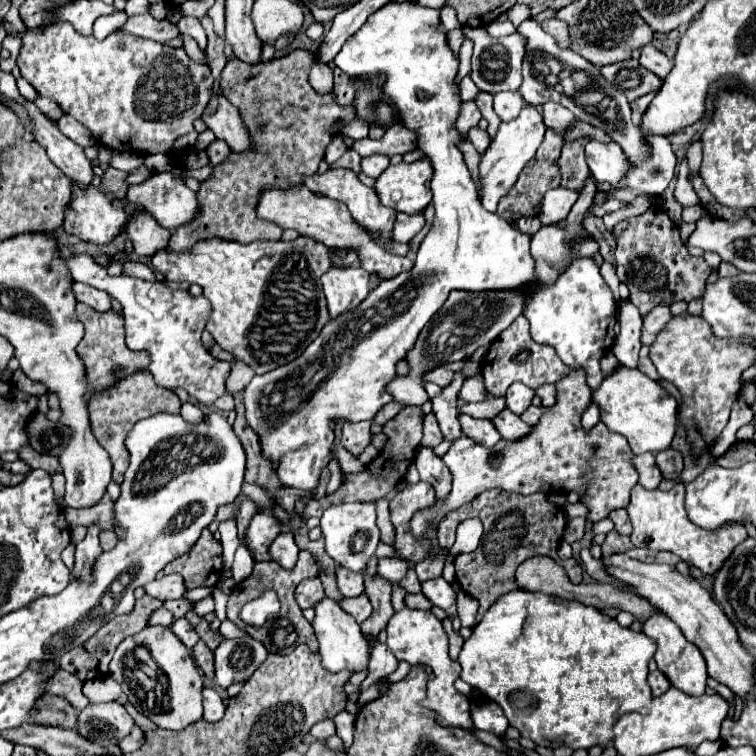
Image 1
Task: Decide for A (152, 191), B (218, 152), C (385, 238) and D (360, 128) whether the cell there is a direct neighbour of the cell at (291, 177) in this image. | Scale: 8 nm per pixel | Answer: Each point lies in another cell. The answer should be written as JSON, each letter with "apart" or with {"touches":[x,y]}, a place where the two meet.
{"A":{"touches":[195,216]},"B":{"touches":[223,161]},"C":{"touches":[308,176]},"D":{"touches":[346,123]}}

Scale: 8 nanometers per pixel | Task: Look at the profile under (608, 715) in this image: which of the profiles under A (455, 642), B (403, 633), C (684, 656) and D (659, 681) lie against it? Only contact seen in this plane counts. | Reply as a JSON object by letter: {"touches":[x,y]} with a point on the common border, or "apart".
{"A":{"touches":[460,649]},"B":{"touches":[460,667]},"C":{"touches":[653,639]},"D":{"touches":[649,685]}}

